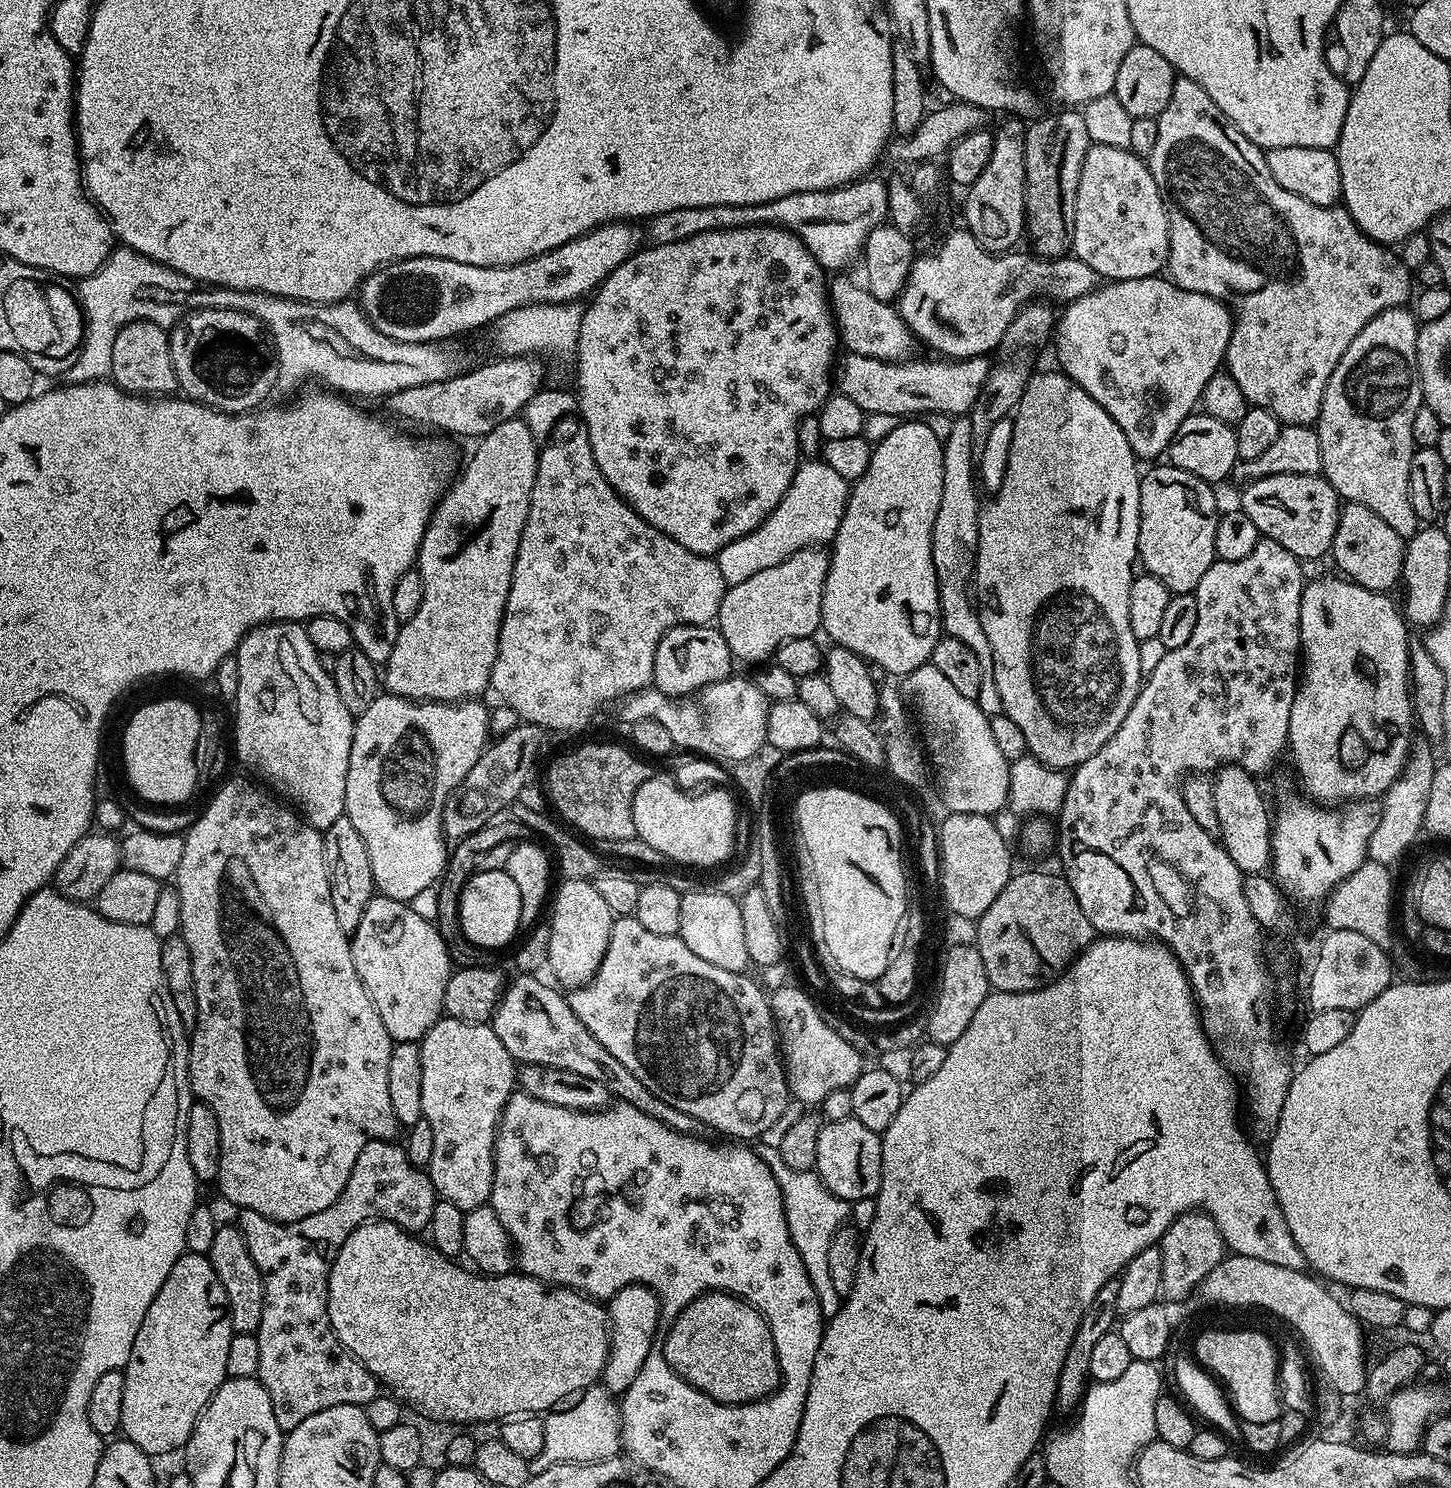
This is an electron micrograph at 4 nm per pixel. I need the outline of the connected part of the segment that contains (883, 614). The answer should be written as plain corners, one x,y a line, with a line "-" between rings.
916,418
902,422
873,447
870,466
866,466
866,474
851,485
842,522
830,542
820,615
822,632
832,639
833,645
850,650
865,662
876,663
893,672
896,678
903,678
918,666
929,663
934,646
942,638
932,531
942,502
943,461
943,443
928,423

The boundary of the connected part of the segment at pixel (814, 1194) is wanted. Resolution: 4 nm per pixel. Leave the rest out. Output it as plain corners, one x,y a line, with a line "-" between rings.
758,1140
753,1143
753,1152
758,1154
766,1166
770,1167
775,1181
778,1182
779,1190
782,1191
784,1213
787,1218
787,1228
790,1230
791,1240
799,1252
799,1256
806,1266
807,1276
818,1294
819,1306
825,1319
832,1319
840,1309
842,1298
833,1287
828,1267
828,1249
835,1232
849,1219
847,1218
852,1208
851,1221
856,1228
866,1230
874,1218
876,1202
874,1198
849,1201
838,1199
833,1192
821,1182
821,1178
814,1170
800,1171
793,1170
782,1161
782,1154
777,1143
772,1144
767,1140

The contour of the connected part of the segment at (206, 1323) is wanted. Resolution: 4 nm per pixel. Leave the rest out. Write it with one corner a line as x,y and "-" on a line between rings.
185,1251
178,1262
174,1262
174,1270
166,1274
162,1290
154,1294
154,1302
150,1302
150,1310
146,1310
146,1318
142,1318
142,1326
138,1326
130,1358
122,1369
124,1389
120,1427
127,1440
134,1442
134,1446
153,1458
164,1456
167,1452
179,1453
187,1445
200,1411
224,1385
228,1376
226,1353
230,1350
230,1338
233,1334
228,1317
226,1290
222,1290
222,1282
218,1282
214,1266
207,1255

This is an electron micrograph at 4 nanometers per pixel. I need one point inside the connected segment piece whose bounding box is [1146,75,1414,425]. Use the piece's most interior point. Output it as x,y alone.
1326,278

